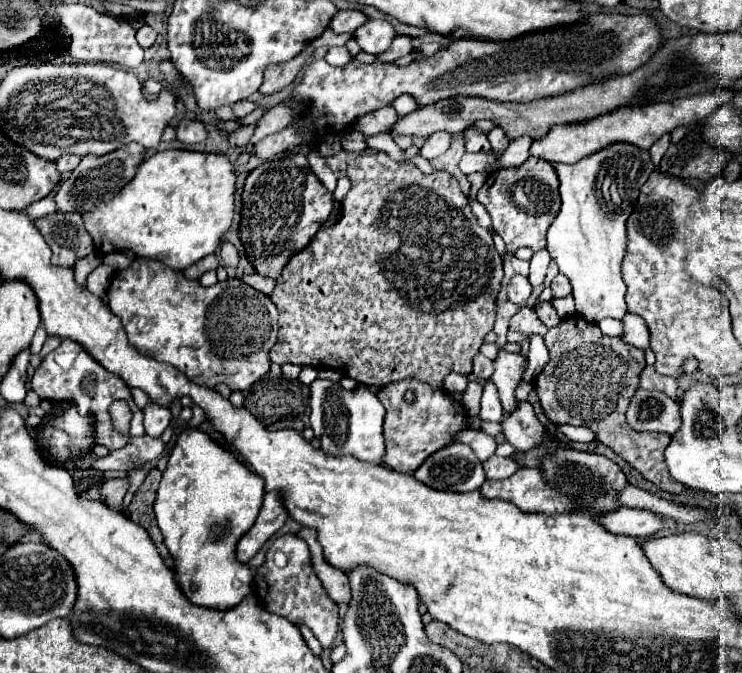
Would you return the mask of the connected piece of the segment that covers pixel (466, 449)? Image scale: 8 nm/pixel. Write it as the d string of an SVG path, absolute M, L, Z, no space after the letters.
M449 443L429 455L413 477L439 491L475 491L485 481L485 471L473 449L465 443Z

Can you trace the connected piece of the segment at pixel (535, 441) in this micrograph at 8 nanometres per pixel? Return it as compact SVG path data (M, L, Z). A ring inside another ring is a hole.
M517 401L513 413L503 413L501 429L505 441L511 443L517 451L537 447L543 437L543 425L535 417L535 411L529 401Z

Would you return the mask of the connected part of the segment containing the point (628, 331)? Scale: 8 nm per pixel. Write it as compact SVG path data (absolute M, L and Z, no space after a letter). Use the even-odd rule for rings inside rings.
M625 315L623 323L625 323L623 341L631 343L635 347L647 349L649 347L649 329L647 329L645 319L641 319L639 315Z

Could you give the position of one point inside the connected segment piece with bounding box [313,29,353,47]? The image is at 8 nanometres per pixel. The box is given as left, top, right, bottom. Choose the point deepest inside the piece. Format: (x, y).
(329, 38)

